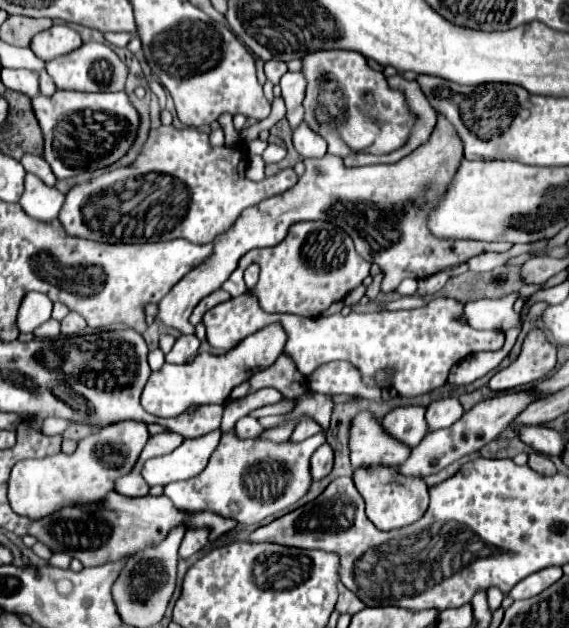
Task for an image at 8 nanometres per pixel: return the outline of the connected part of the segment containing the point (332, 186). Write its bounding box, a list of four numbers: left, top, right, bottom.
[159,113,513,335]

